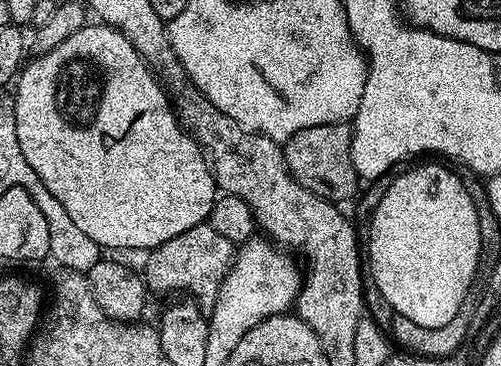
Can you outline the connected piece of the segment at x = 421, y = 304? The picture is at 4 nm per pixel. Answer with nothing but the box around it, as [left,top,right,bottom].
[367,164,483,324]

